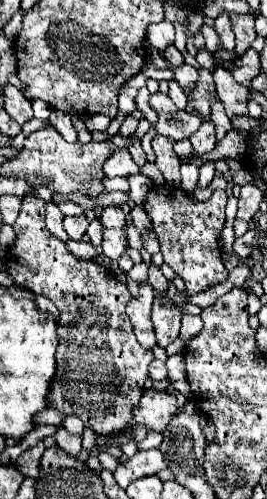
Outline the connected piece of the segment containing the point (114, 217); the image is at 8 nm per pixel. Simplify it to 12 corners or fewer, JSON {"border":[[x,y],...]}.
{"border":[[116,205],[106,207],[100,221],[106,229],[126,225],[124,211]]}

